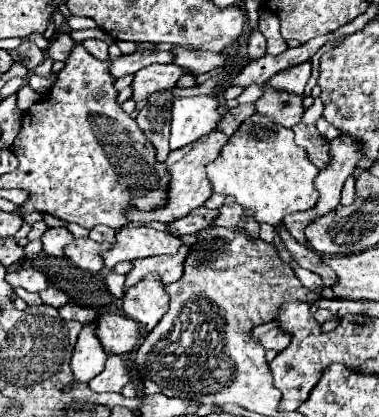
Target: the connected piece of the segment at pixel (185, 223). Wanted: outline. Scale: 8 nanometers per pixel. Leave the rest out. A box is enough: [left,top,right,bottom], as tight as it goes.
[170,207,220,235]

